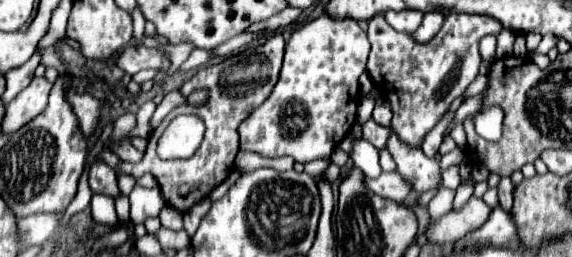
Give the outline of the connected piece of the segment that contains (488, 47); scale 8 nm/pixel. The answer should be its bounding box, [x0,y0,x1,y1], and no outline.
[480,35,496,61]

